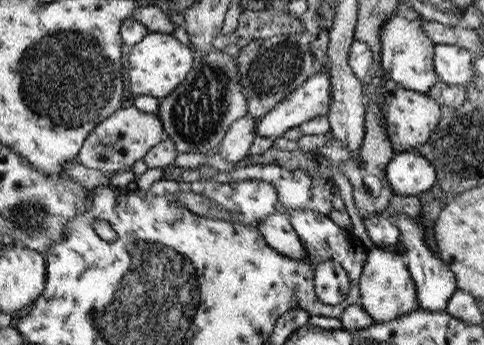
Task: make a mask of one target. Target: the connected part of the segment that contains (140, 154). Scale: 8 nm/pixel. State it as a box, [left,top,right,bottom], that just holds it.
[78,107,166,175]

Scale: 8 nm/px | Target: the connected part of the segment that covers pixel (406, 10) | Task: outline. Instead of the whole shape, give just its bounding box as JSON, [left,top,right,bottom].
[380,2,440,93]

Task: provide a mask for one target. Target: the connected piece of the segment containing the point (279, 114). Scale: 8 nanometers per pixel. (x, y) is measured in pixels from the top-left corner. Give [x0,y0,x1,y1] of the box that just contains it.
[256,62,332,139]

